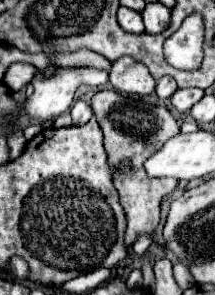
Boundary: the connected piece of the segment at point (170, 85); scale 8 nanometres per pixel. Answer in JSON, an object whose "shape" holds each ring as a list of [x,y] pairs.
{"shape":[[[162,77],[162,79],[156,83],[156,95],[158,95],[160,99],[172,97],[176,89],[178,89],[178,85],[176,85],[176,81],[174,81],[172,77]]]}

